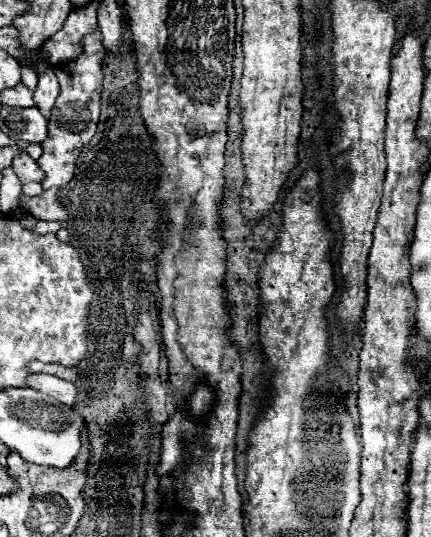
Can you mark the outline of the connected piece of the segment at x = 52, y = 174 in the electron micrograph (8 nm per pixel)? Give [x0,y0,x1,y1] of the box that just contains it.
[38,30,104,190]

